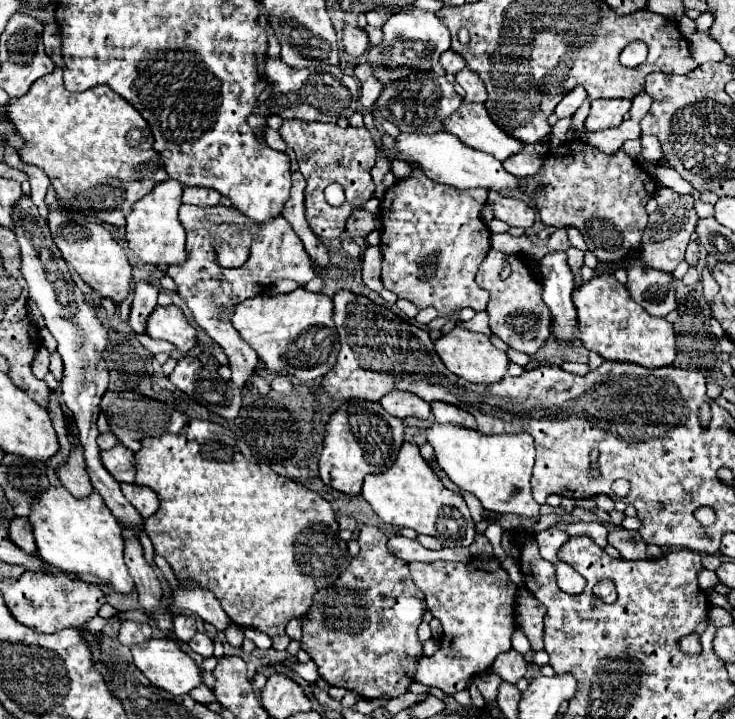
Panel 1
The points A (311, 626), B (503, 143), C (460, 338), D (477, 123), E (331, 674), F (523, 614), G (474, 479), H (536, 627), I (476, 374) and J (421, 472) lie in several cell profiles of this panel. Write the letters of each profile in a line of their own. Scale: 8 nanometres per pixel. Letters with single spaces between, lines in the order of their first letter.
A E
B D
C I
F H
G
J

